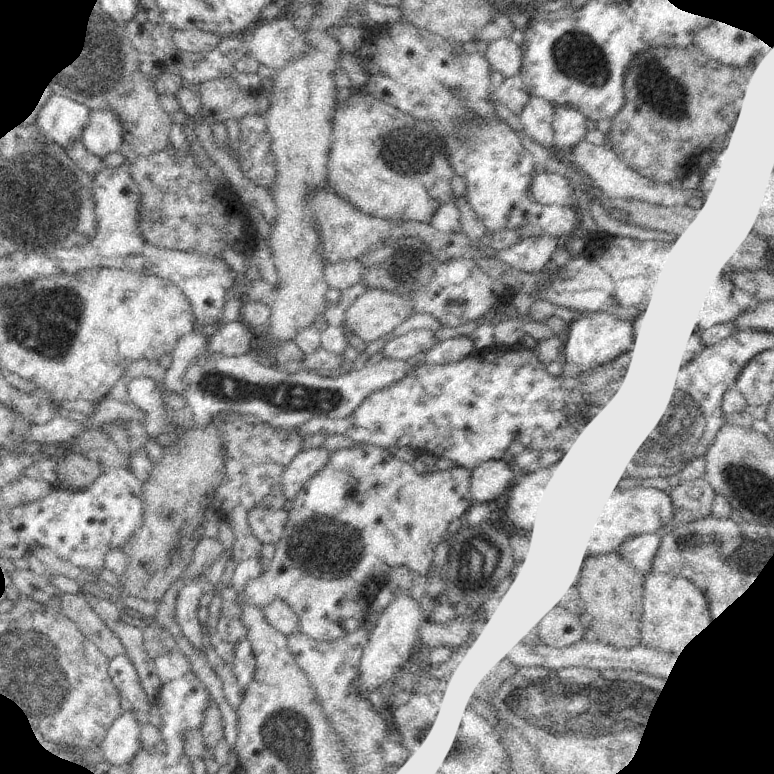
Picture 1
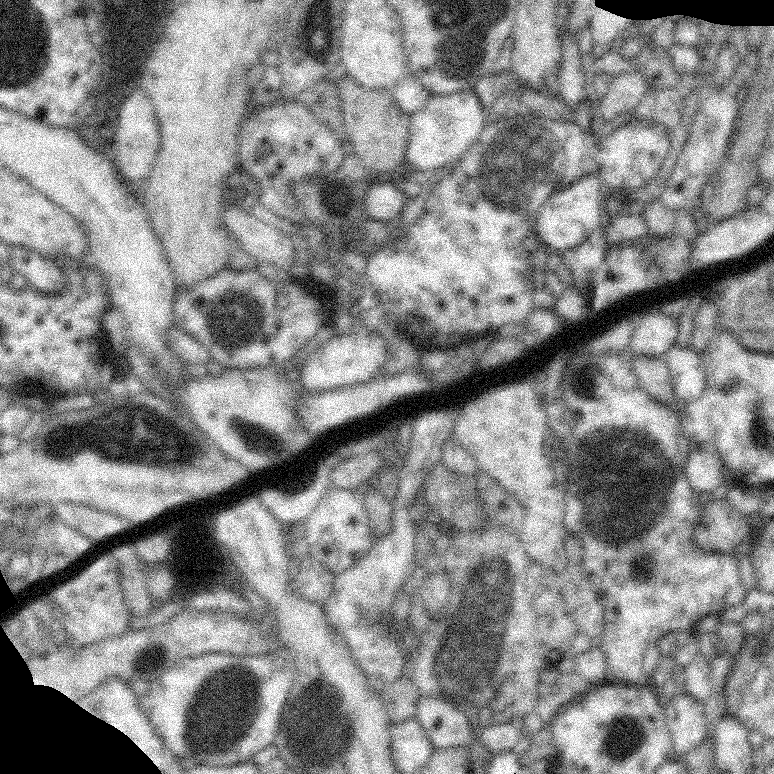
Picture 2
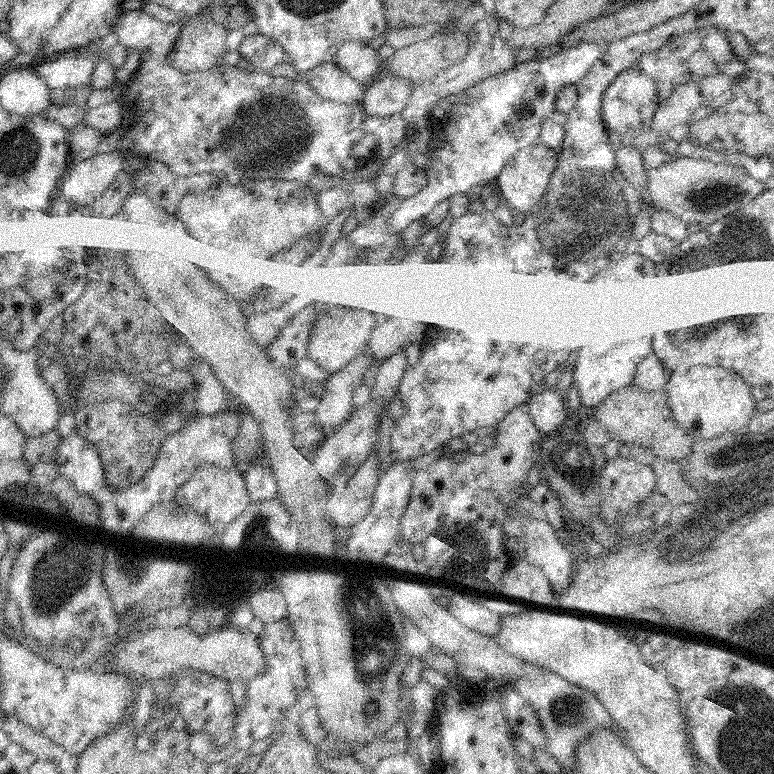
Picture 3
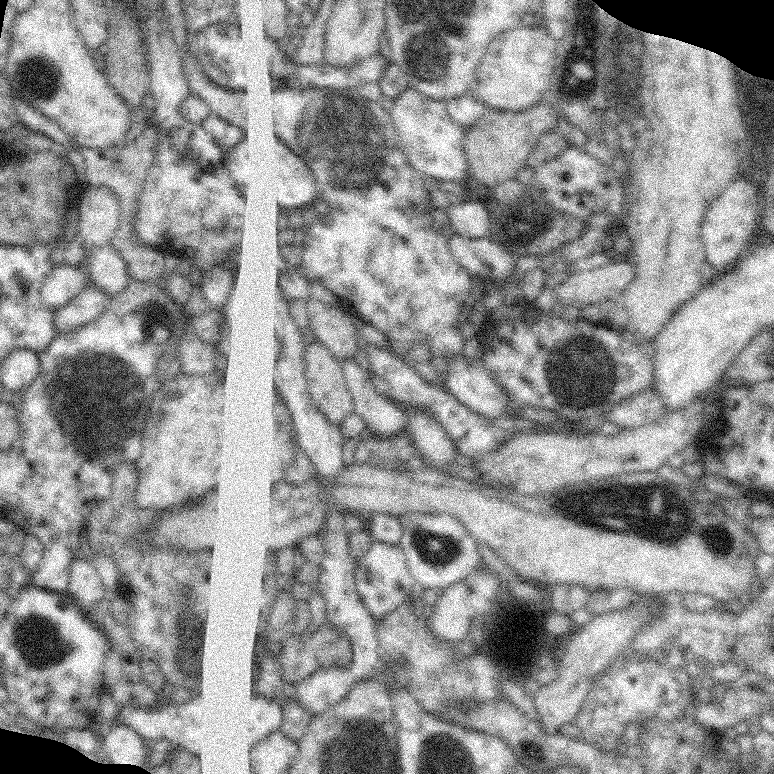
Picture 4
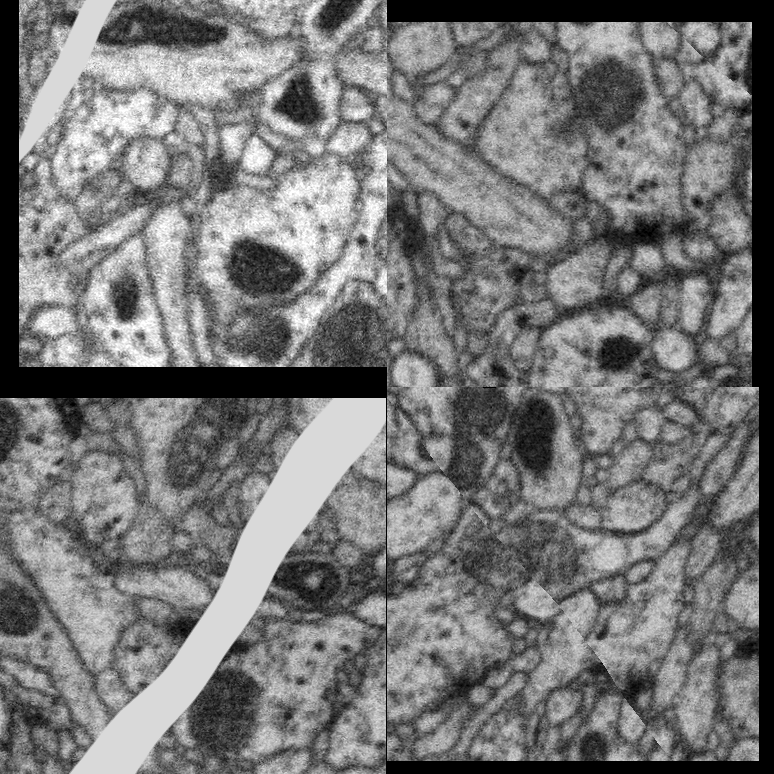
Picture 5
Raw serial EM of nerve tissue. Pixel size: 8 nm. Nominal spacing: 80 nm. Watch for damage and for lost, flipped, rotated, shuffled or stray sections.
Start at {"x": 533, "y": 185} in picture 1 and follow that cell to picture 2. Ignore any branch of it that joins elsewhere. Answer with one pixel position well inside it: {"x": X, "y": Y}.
{"x": 655, "y": 337}

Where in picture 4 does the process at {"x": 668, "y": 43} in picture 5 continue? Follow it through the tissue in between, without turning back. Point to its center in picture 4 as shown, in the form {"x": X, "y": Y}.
{"x": 88, "y": 306}

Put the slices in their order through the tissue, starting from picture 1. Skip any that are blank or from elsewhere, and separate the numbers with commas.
1, 5, 3, 4, 2

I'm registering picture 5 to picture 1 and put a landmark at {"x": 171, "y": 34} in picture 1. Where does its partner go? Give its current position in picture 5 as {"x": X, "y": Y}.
{"x": 519, "y": 369}

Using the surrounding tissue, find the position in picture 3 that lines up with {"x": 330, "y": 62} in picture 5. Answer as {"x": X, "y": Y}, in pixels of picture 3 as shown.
{"x": 306, "y": 511}

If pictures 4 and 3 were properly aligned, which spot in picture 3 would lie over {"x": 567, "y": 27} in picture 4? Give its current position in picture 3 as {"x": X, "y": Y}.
{"x": 764, "y": 430}

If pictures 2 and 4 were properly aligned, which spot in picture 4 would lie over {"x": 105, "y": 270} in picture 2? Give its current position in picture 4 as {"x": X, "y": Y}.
{"x": 725, "y": 366}

